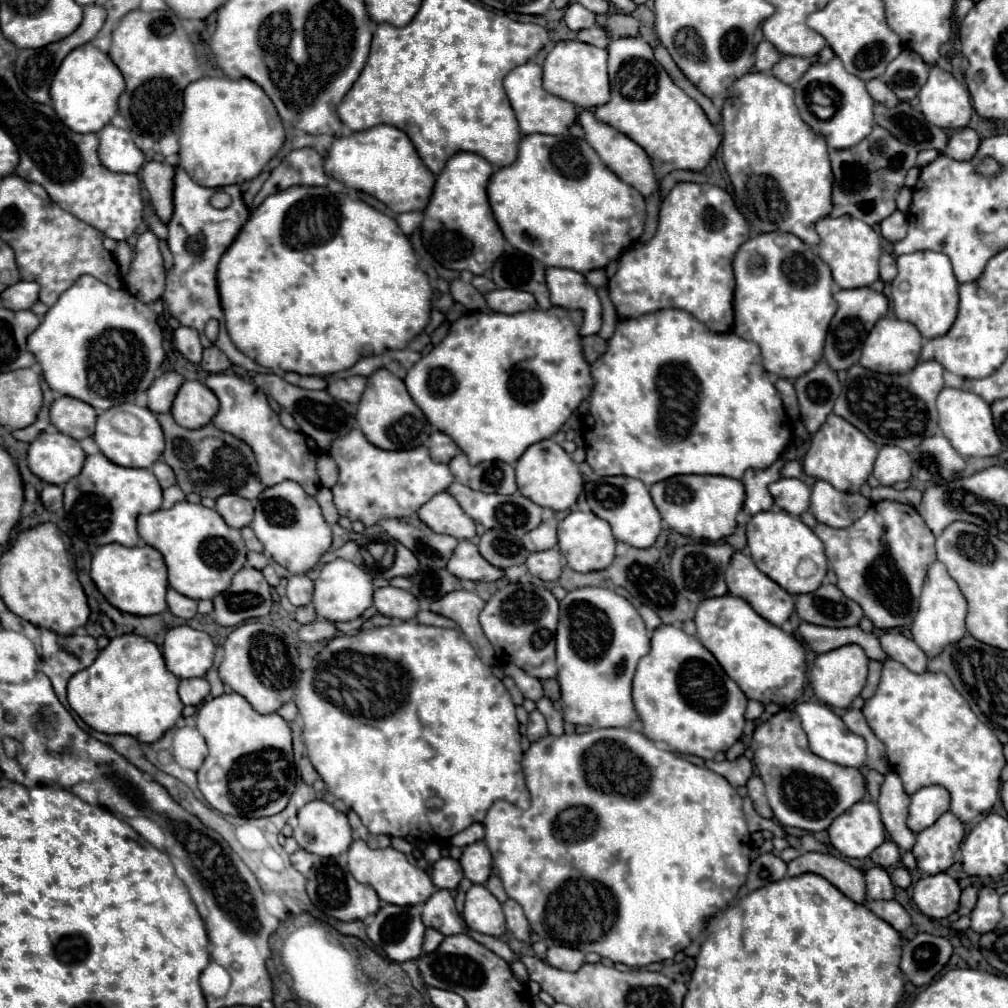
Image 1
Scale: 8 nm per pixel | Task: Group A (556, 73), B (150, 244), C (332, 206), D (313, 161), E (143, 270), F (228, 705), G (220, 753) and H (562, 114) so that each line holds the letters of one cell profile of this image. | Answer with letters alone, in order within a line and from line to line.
A
B E
C
D
F G
H

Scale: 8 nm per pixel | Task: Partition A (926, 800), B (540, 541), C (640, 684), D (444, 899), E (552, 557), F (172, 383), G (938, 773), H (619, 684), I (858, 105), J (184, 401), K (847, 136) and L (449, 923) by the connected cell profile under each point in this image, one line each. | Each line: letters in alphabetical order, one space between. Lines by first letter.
A
B
C
D L
E
F
G
H
I K
J

